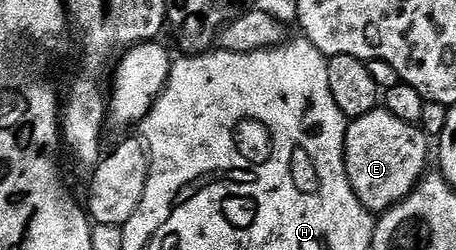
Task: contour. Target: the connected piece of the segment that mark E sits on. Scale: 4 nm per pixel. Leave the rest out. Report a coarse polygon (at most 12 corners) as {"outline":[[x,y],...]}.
{"outline":[[383,107],[348,124],[349,183],[386,213],[429,169],[429,137]]}

